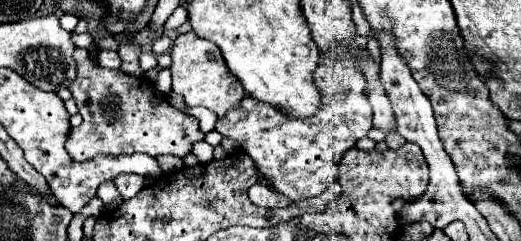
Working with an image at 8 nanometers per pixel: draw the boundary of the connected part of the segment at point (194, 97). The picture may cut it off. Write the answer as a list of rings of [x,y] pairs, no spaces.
[[[192,31],[178,35],[174,39],[170,57],[172,57],[172,65],[170,65],[172,91],[182,95],[186,105],[202,105],[214,111],[218,117],[222,117],[228,109],[240,105],[240,99],[244,97],[244,89],[240,81],[230,73],[220,49],[212,41],[200,39]]]

